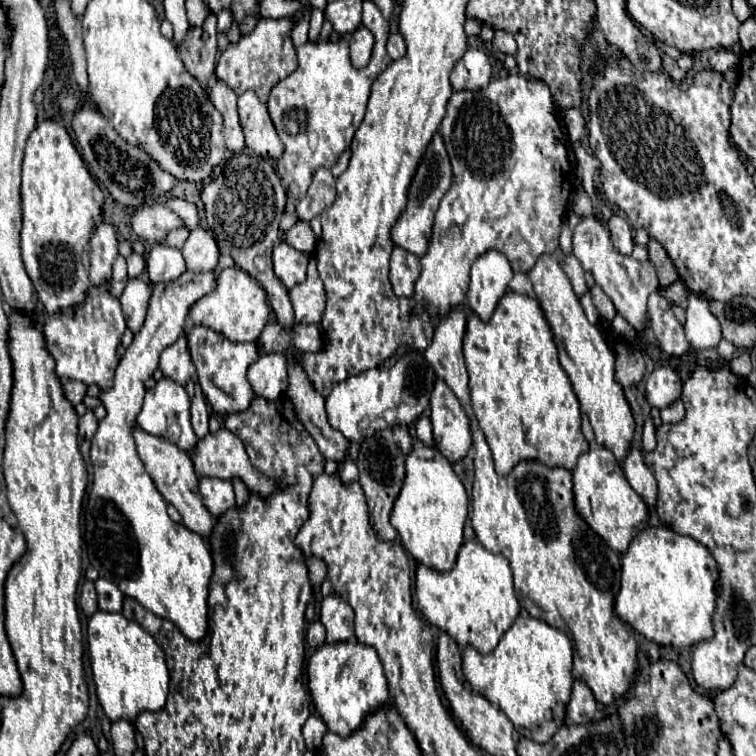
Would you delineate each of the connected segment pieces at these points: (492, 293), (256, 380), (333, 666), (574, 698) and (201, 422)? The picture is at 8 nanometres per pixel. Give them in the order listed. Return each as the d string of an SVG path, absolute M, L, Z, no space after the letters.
M495 250L477 258L471 266L471 282L467 290L467 306L481 320L489 320L497 302L505 296L507 284L513 278L509 260Z
M261 354L259 360L251 364L247 378L257 396L265 400L279 400L285 396L289 384L285 354Z
M359 642L323 644L307 664L309 692L327 728L339 736L349 736L363 724L363 718L389 700L389 686L383 664L375 648Z
M575 680L573 690L571 690L571 700L567 704L567 716L575 724L585 724L585 722L593 720L595 710L597 710L597 702L595 702L591 690L583 682Z
M197 390L195 398L191 400L191 424L193 424L193 430L195 430L197 438L203 438L203 436L209 432L207 422L209 422L207 400L205 400L205 396Z

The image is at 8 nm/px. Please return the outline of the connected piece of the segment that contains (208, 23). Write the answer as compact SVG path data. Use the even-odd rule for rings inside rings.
M209 14L201 28L189 28L187 38L179 46L179 56L191 72L203 84L203 90L209 84L209 78L215 72L217 58L217 16Z

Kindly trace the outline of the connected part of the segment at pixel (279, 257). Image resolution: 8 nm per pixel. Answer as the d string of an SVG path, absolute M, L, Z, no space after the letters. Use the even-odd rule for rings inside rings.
M279 242L273 250L273 266L275 266L275 276L287 286L293 288L297 284L301 284L307 276L307 262L309 262L309 254L307 252L299 252L295 248L291 248L287 242Z

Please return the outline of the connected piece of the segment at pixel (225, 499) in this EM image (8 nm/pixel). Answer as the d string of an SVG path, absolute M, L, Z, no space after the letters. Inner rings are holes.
M199 478L199 494L203 498L205 508L213 516L221 516L225 510L235 506L235 494L229 480L223 478Z

